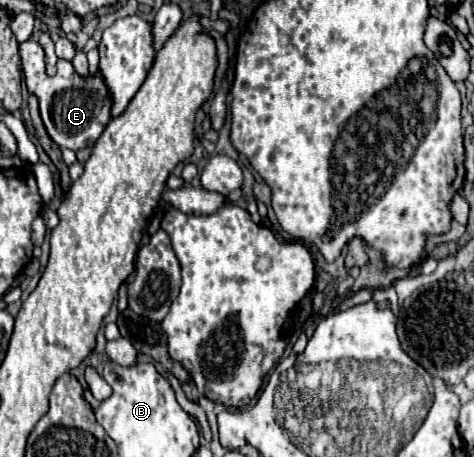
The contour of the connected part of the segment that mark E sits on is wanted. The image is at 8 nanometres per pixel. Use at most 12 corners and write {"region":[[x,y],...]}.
{"region":[[19,45],[29,93],[63,149],[93,147],[111,121],[101,73],[81,77],[61,59],[45,73],[43,49]]}

